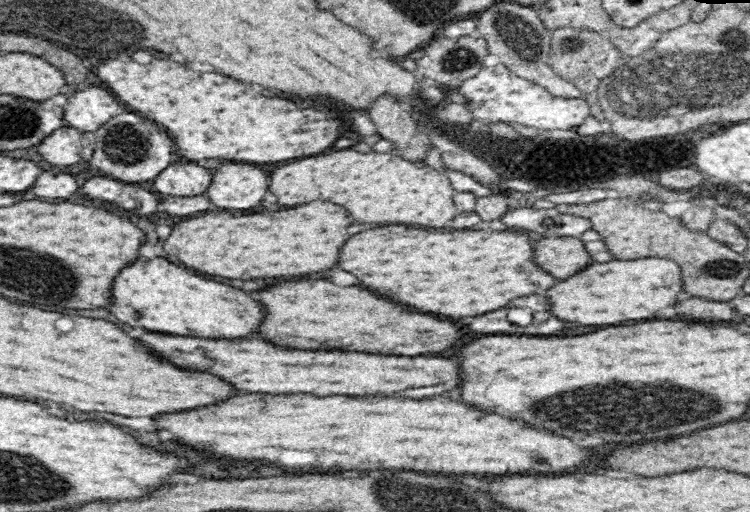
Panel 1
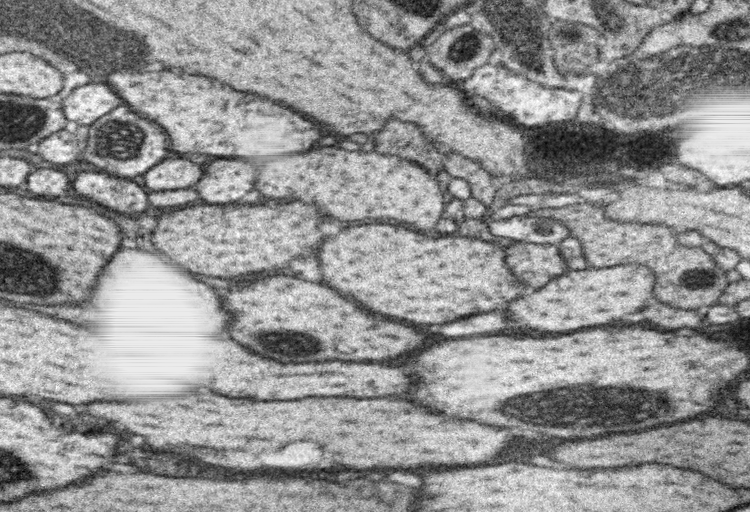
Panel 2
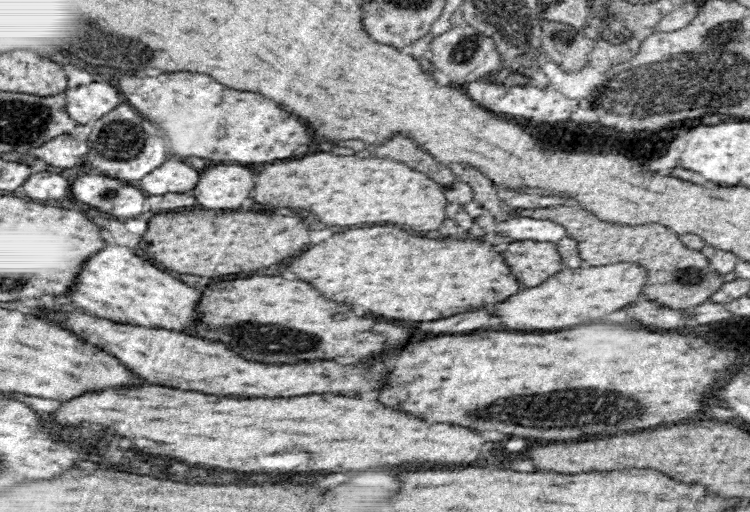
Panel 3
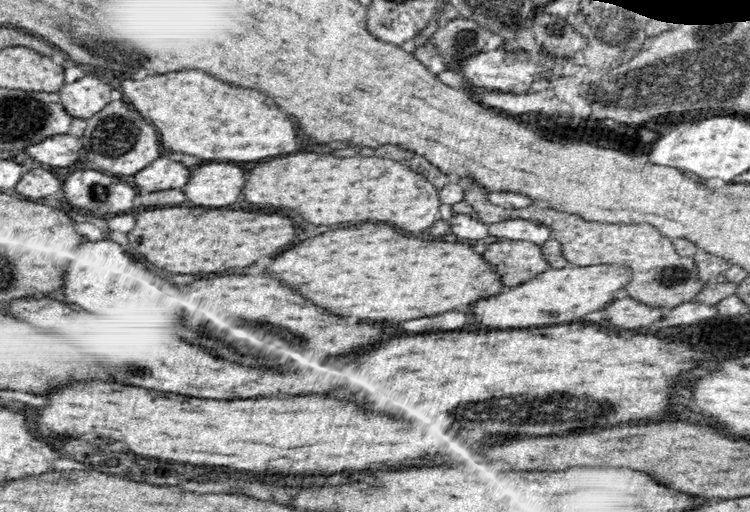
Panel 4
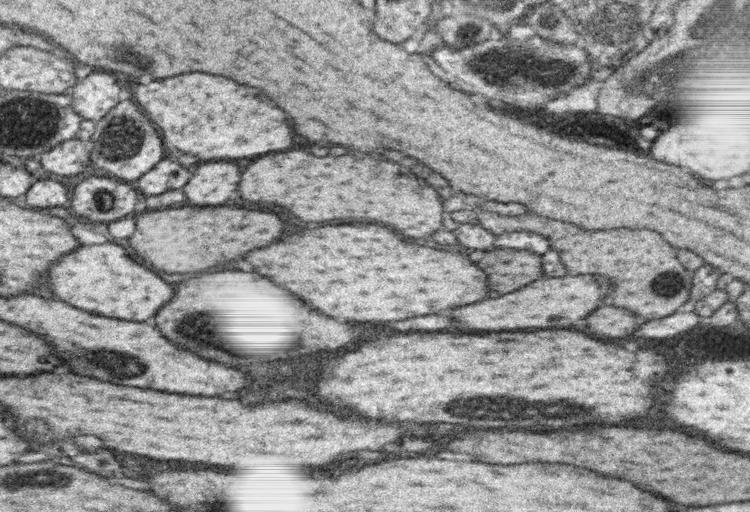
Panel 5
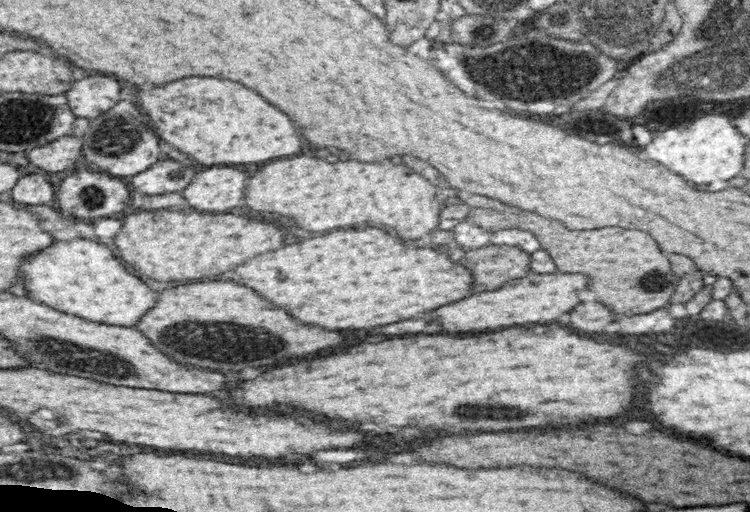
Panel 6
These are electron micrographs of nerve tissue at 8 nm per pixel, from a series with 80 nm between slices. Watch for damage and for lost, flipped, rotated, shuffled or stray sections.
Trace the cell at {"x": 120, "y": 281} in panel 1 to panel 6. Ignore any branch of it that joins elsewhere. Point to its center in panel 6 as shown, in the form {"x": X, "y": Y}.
{"x": 80, "y": 279}

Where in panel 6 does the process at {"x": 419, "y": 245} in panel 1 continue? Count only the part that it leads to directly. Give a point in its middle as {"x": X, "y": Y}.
{"x": 348, "y": 278}

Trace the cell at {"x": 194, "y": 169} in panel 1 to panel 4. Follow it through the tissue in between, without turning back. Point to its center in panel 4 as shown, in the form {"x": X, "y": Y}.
{"x": 165, "y": 174}

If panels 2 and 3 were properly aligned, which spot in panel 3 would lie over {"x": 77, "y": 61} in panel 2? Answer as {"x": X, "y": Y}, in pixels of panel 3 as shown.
{"x": 79, "y": 59}

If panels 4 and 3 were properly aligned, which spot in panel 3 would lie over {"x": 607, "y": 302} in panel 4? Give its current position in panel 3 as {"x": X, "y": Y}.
{"x": 611, "y": 304}

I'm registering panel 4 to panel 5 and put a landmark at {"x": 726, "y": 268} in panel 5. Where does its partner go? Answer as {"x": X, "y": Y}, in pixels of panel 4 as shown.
{"x": 720, "y": 263}

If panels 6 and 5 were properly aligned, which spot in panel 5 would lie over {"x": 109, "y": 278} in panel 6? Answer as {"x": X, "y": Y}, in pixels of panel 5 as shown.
{"x": 118, "y": 273}

